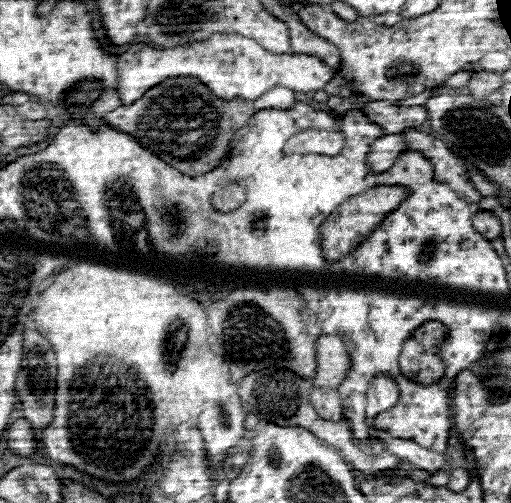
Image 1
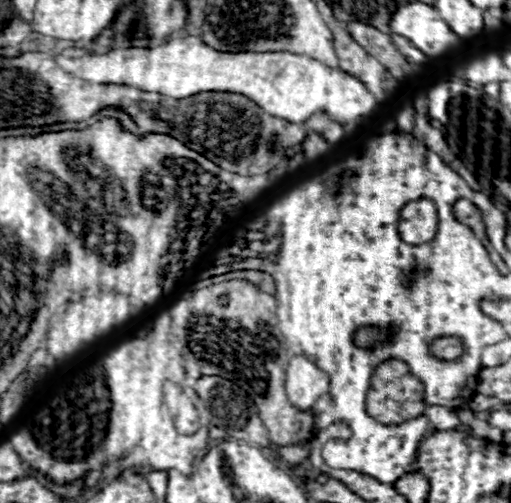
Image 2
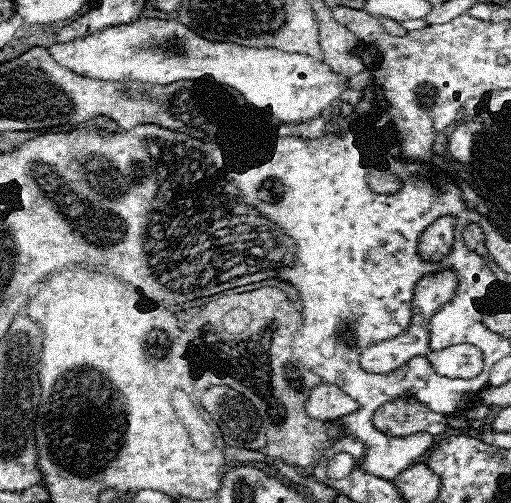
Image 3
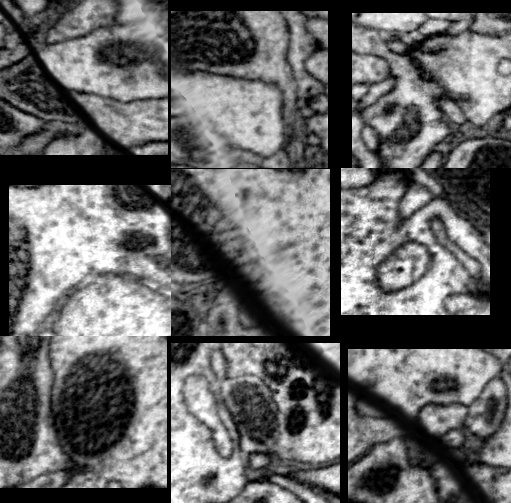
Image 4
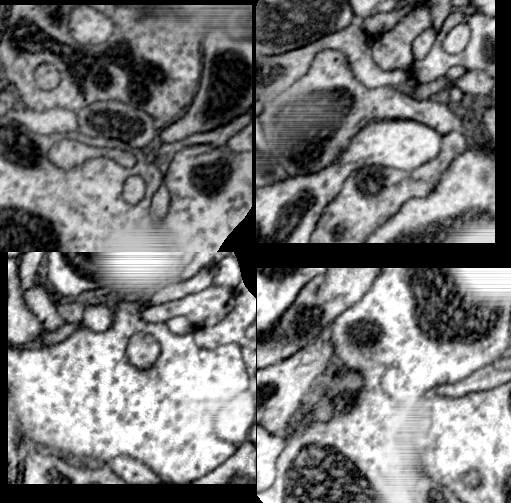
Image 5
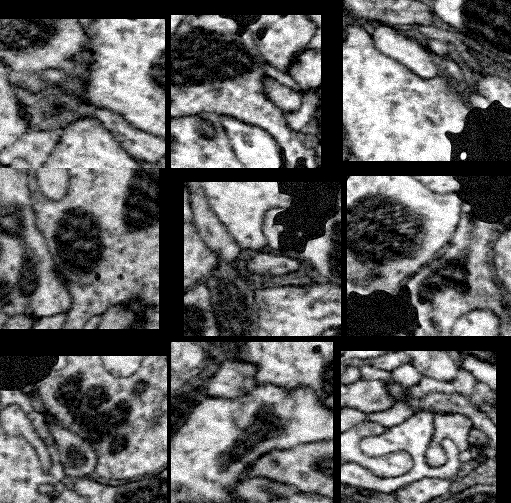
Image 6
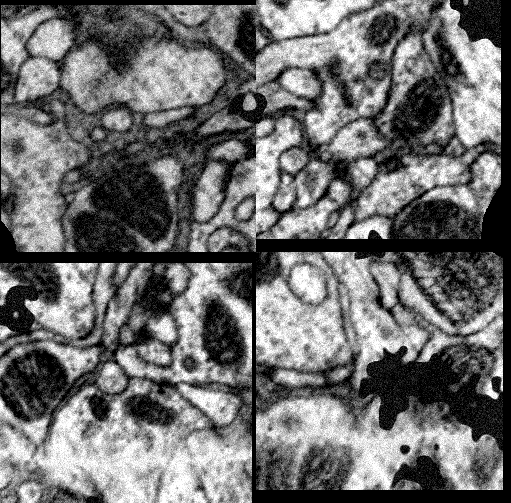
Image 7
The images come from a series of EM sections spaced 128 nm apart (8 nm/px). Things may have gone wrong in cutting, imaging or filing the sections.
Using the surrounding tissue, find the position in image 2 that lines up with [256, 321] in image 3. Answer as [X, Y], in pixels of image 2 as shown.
[241, 300]

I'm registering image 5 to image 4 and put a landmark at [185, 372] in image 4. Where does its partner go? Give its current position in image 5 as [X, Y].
[36, 155]

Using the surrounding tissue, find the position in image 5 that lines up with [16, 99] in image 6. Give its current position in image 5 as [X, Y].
[364, 448]

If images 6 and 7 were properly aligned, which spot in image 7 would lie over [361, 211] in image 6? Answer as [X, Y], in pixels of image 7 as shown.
[341, 476]

